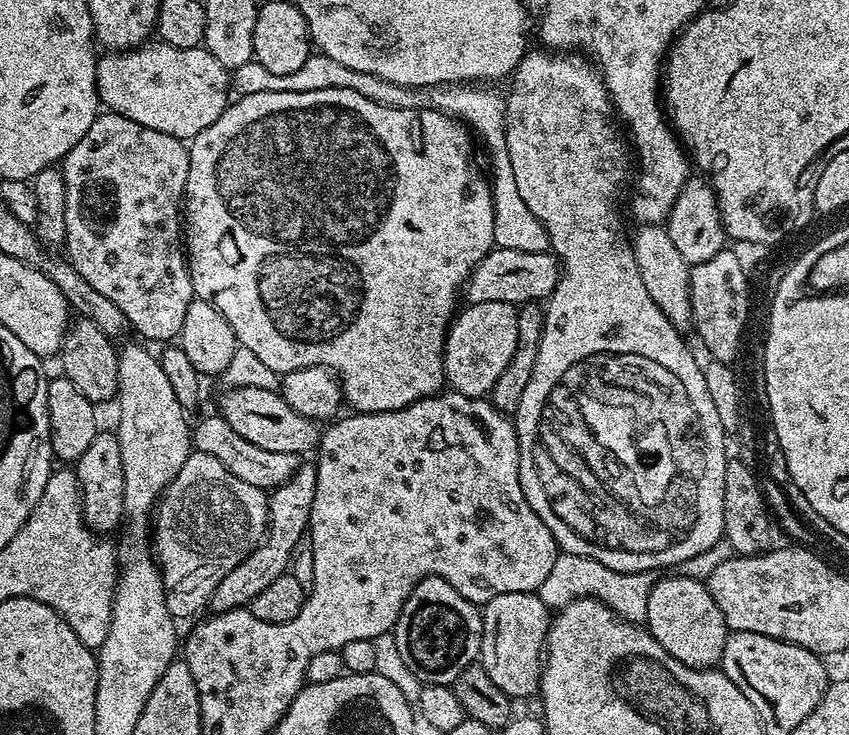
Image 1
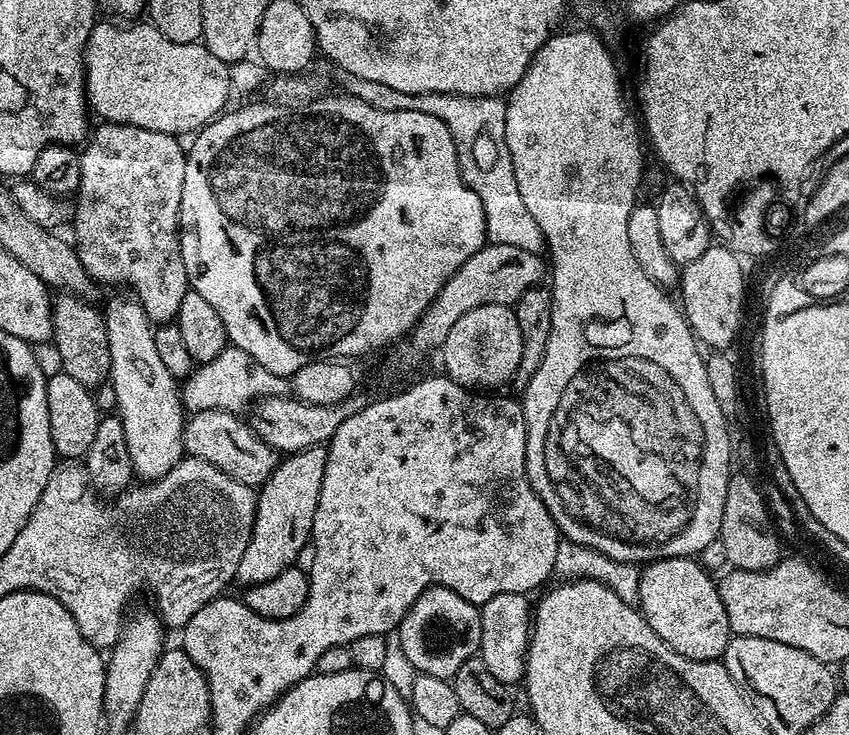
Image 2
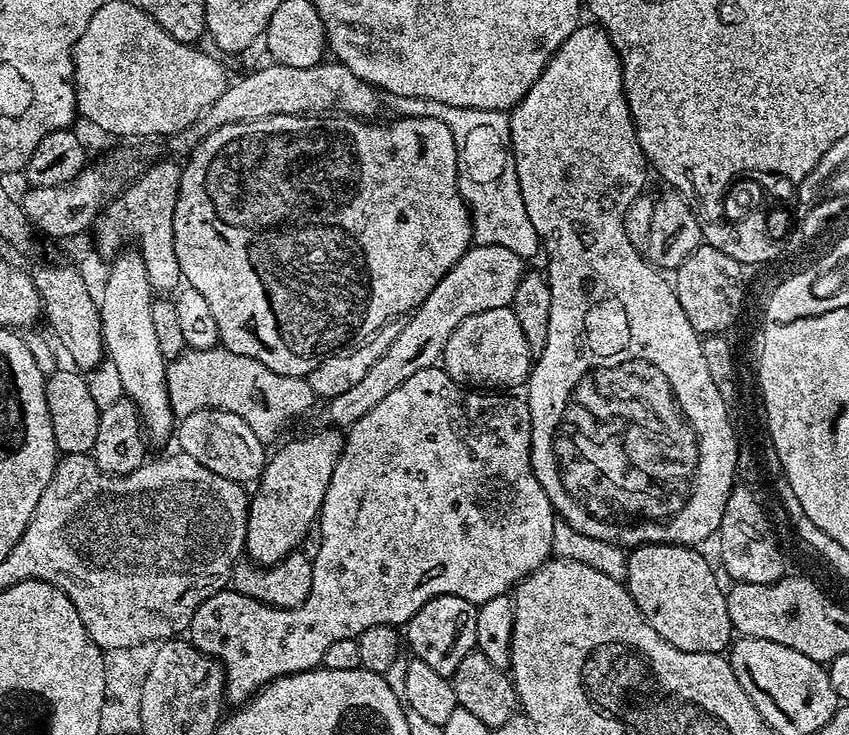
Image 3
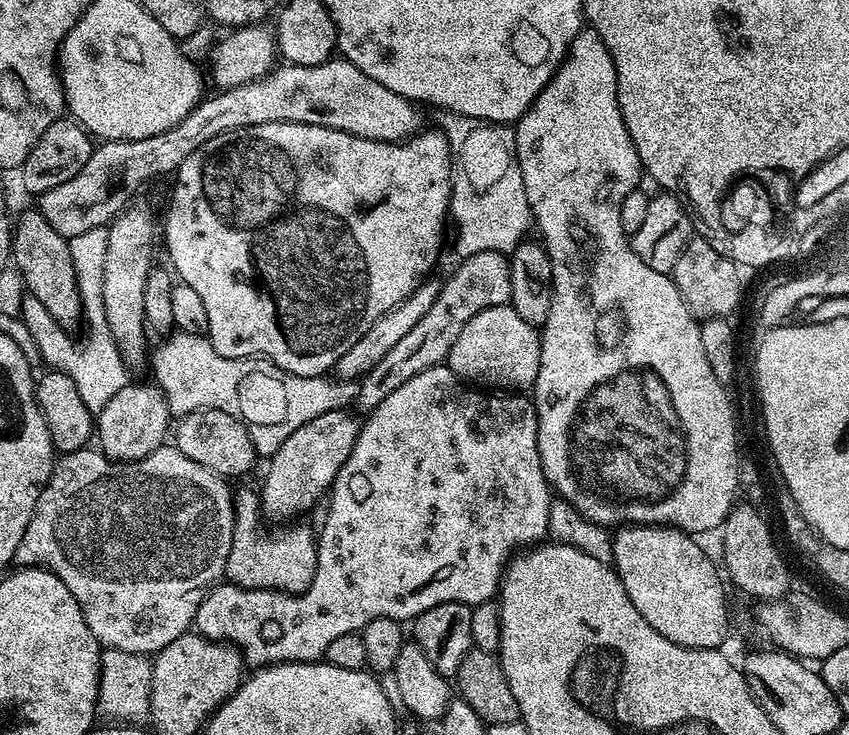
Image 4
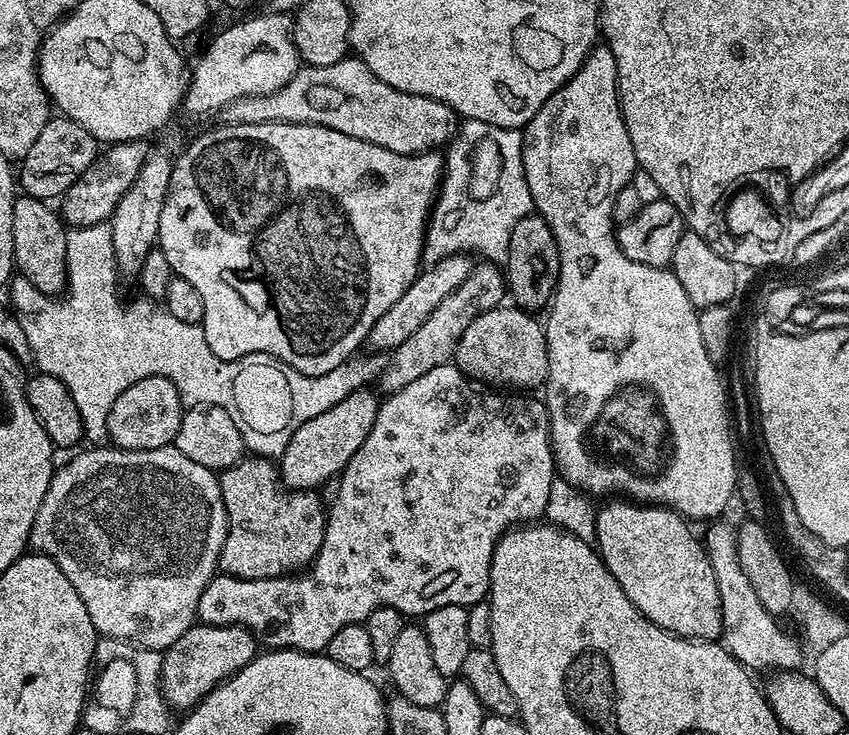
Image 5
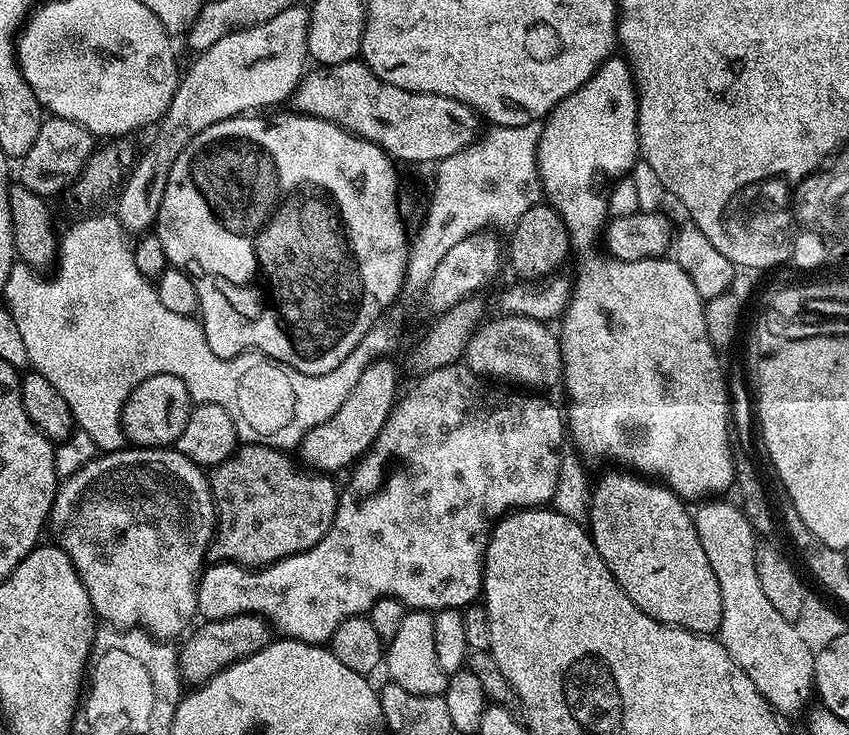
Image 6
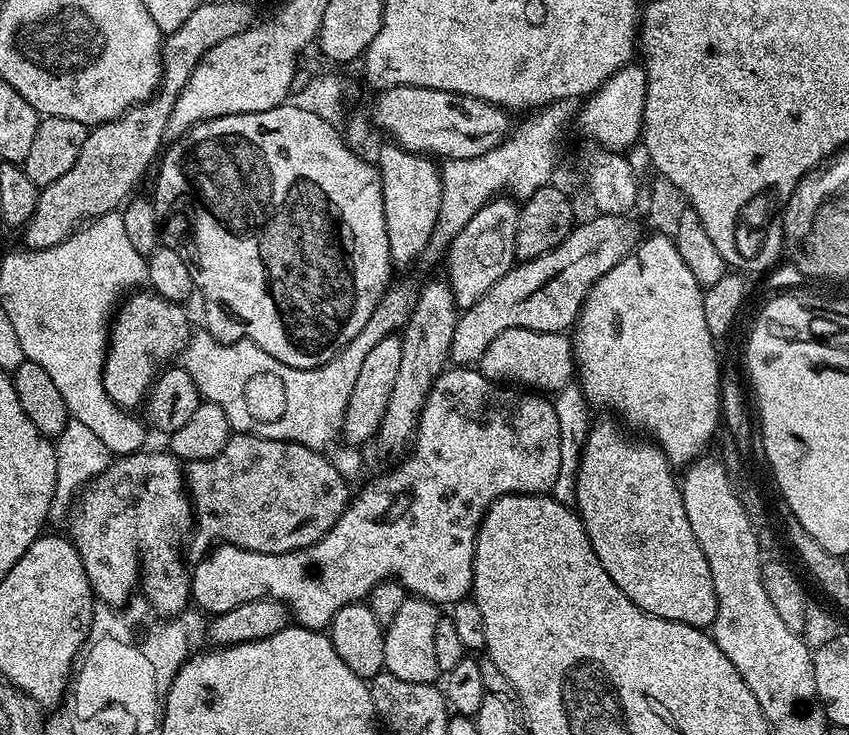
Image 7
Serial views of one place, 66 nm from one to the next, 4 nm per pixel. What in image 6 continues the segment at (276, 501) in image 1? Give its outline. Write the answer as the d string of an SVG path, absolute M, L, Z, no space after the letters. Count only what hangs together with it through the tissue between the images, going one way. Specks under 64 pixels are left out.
M381 358L366 366L366 371L358 377L358 383L350 389L346 402L338 406L338 414L322 422L322 426L314 426L314 430L302 438L298 446L299 463L325 474L355 465L378 438L397 399L396 364L392 358Z

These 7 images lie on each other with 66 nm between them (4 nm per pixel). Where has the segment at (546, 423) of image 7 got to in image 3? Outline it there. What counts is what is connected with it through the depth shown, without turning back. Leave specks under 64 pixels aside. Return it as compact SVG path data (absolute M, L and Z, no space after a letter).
M433 366L426 370L418 370L418 374L414 374L411 378L406 378L406 382L402 382L402 386L398 386L398 390L393 390L387 398L382 398L382 402L378 402L378 406L374 406L374 410L370 410L370 414L366 414L362 418L358 418L358 422L354 422L351 428L347 429L344 438L344 449L340 455L338 466L334 466L334 478L330 478L330 486L326 490L326 498L320 507L320 515L318 523L322 532L322 548L320 549L316 559L312 560L312 589L310 590L310 598L306 598L306 602L302 602L302 606L297 608L271 608L262 602L254 602L254 598L246 598L246 594L238 594L231 590L215 592L210 598L206 598L206 602L202 602L202 606L198 606L198 610L194 610L194 614L188 623L186 633L187 639L199 652L206 654L210 659L217 660L220 667L224 670L224 691L226 700L229 705L239 706L247 704L261 688L265 688L272 680L277 680L283 676L289 676L295 672L309 672L312 668L321 667L324 663L324 655L326 649L333 642L342 642L342 638L350 638L355 640L357 636L362 634L362 630L370 630L370 626L393 626L407 625L410 618L414 618L414 614L418 614L418 610L422 610L422 606L426 606L426 602L430 602L430 598L438 598L439 596L457 596L458 598L466 598L466 602L477 606L485 604L490 598L498 598L499 596L511 593L521 580L525 580L534 570L538 570L553 555L552 543L554 542L554 526L558 519L556 512L552 508L550 498L546 498L546 490L542 490L542 486L538 486L538 478L534 478L534 470L532 469L532 423L530 422L530 410L528 409L527 399L520 400L516 394L498 394L502 396L492 396L488 390L473 390L471 387L464 387L462 384L454 381L447 375L443 367Z

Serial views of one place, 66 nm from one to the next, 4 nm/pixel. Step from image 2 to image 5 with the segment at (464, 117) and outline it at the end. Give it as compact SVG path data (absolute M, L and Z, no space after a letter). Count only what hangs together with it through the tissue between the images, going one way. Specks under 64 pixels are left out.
M464 120L457 127L455 136L446 148L440 191L424 234L425 265L436 264L444 256L475 254L474 252L481 252L484 255L481 257L488 262L507 261L510 234L514 234L514 226L533 211L532 195L526 183L522 162L522 144L523 133L519 129L490 126L490 122L477 120Z

